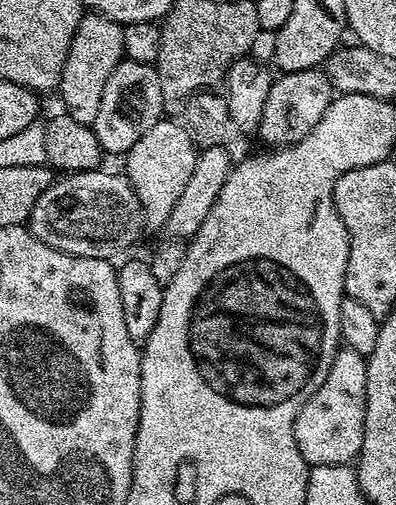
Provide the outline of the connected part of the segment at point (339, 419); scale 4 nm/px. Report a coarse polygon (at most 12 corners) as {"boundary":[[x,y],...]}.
{"boundary":[[337,351],[294,421],[310,466],[362,450],[368,361]]}

